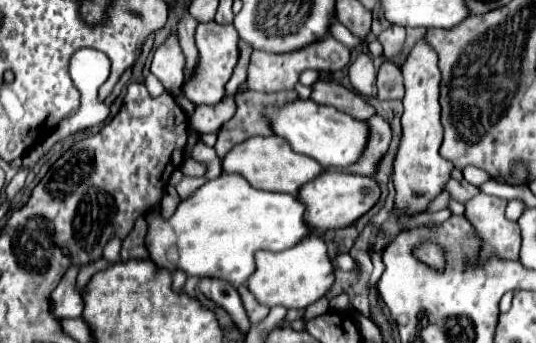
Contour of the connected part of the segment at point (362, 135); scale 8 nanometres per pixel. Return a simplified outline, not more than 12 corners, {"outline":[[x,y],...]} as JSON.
{"outline":[[299,99],[267,109],[275,135],[325,169],[349,169],[369,123]]}

